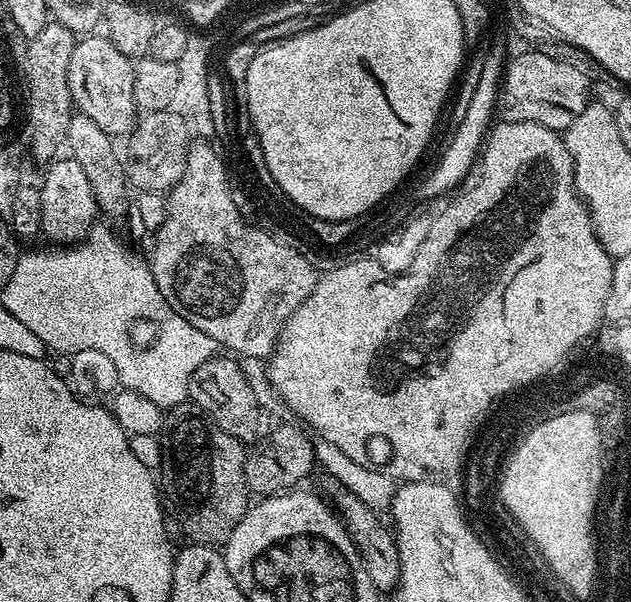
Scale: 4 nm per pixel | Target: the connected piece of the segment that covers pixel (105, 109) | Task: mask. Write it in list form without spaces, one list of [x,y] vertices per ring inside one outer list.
[[[86,36],[75,41],[72,60],[68,60],[68,88],[71,103],[81,113],[86,114],[88,120],[100,124],[105,134],[129,135],[136,125],[136,115],[139,113],[133,96],[134,70],[135,63],[131,58],[104,37]]]

